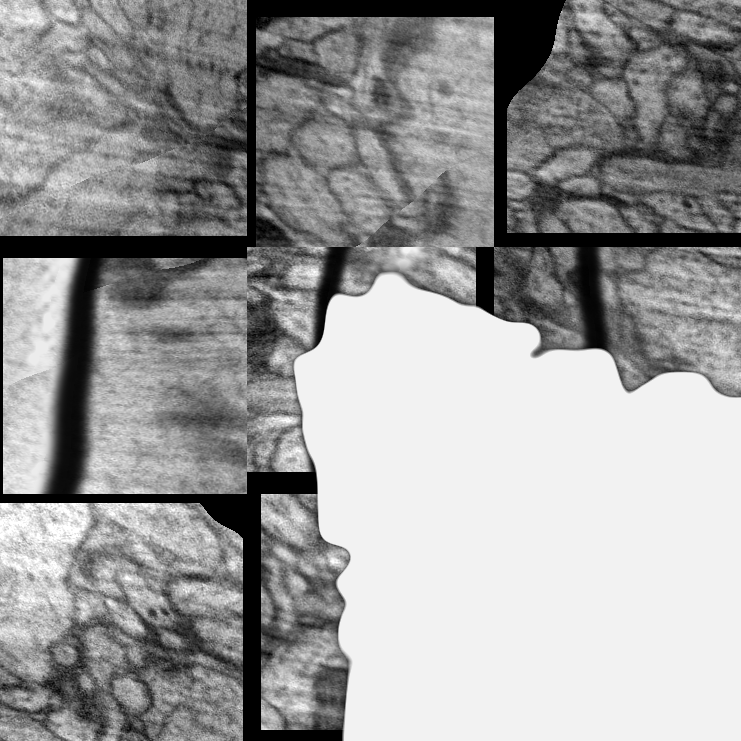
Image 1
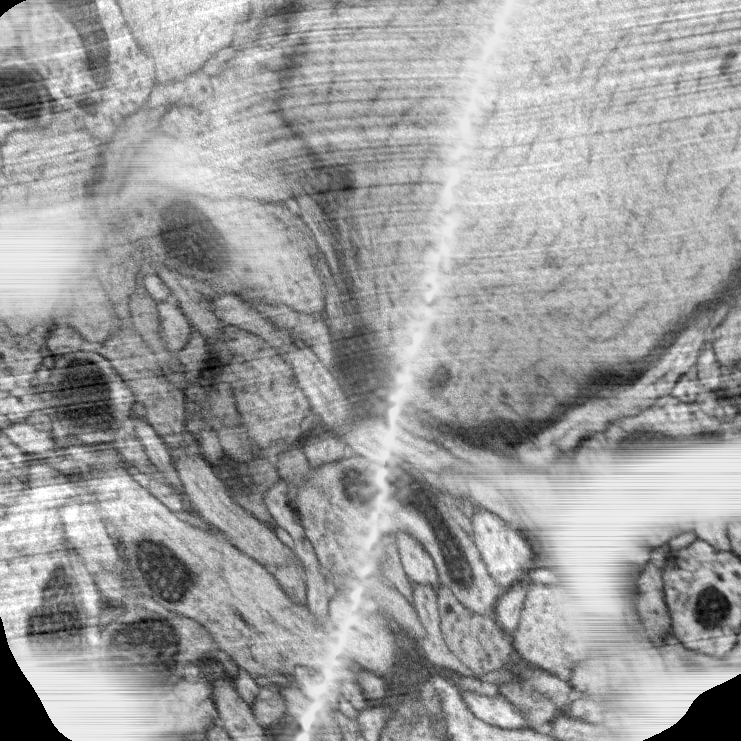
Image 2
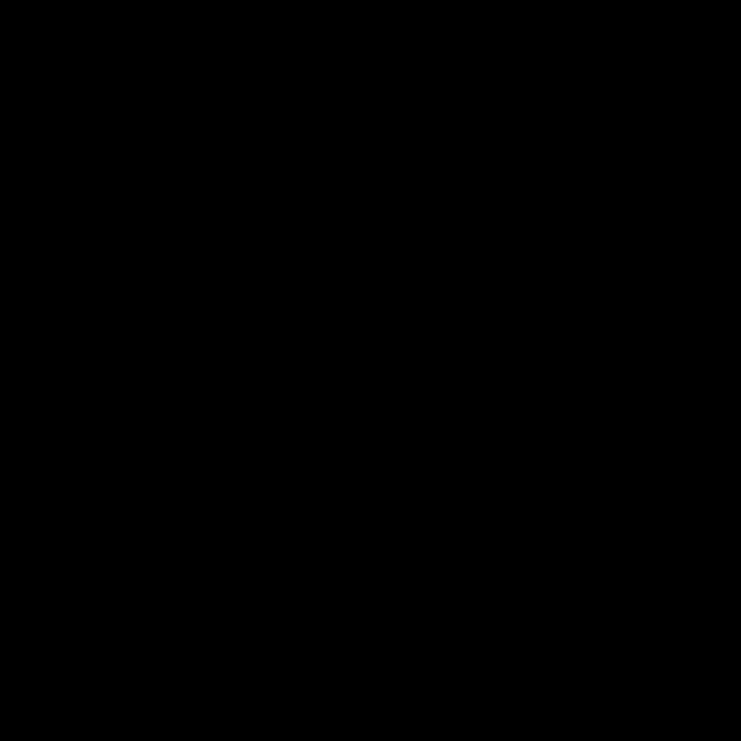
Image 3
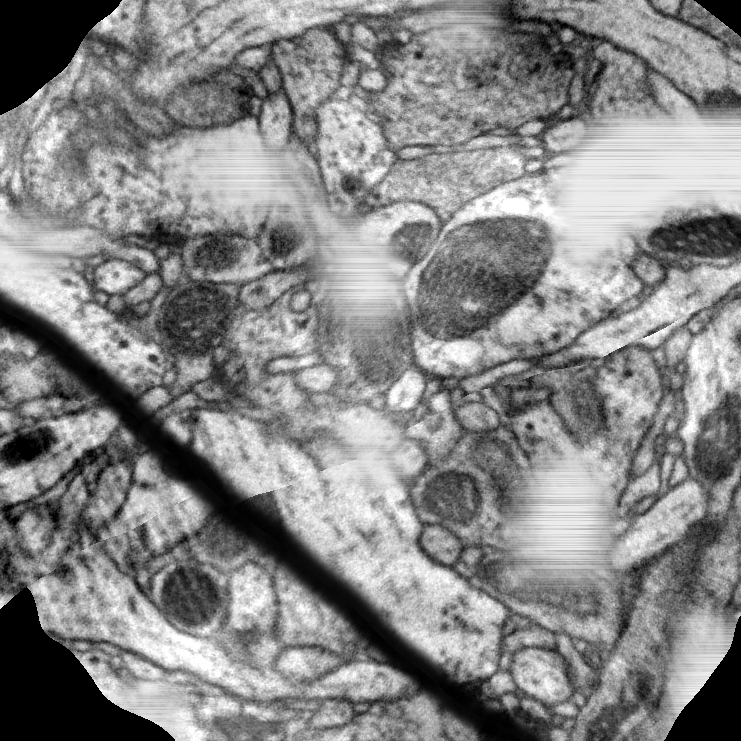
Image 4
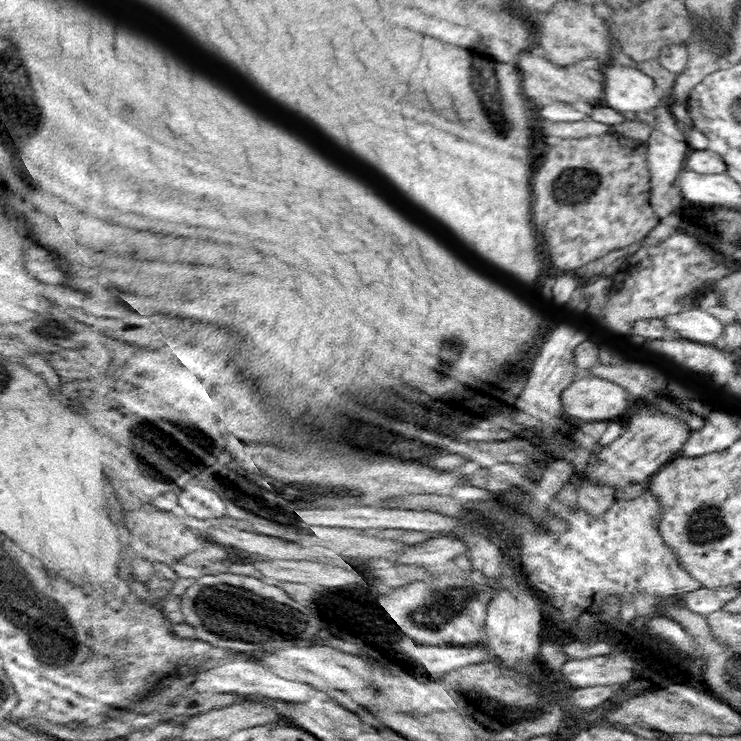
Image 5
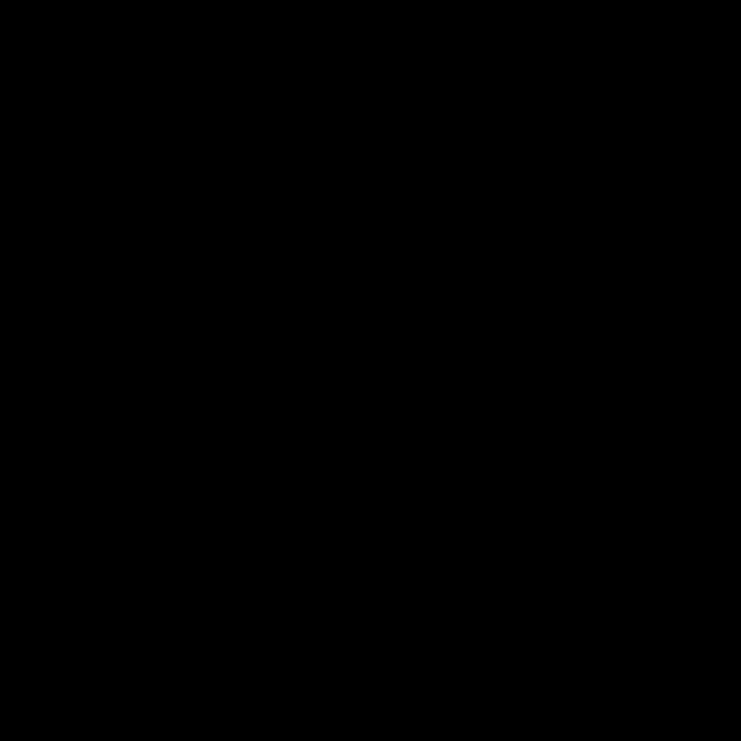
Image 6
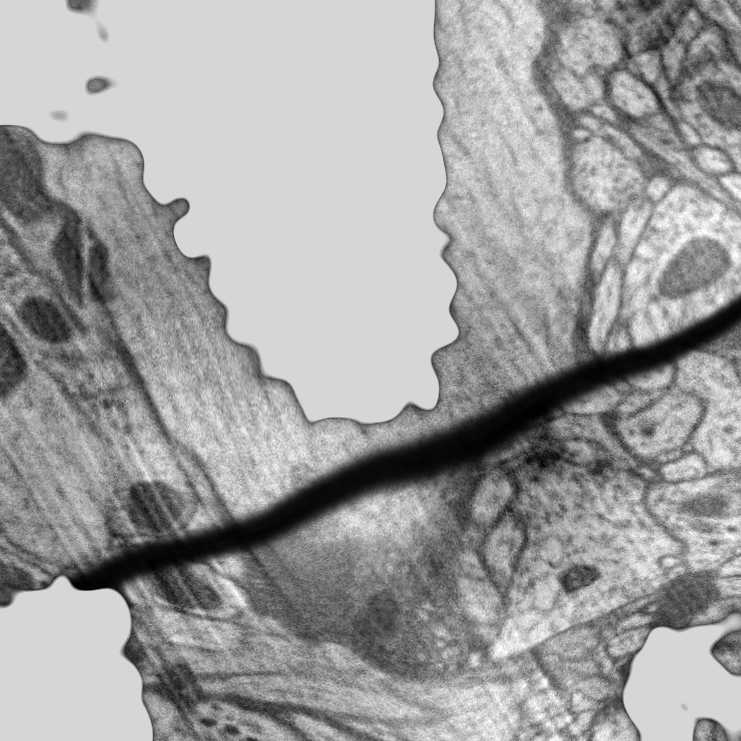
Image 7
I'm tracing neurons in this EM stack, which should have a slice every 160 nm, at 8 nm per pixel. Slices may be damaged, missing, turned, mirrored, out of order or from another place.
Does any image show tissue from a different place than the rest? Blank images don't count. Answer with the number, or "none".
4

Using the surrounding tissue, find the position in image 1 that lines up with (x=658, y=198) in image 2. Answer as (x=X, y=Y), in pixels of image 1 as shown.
(x=12, y=419)

